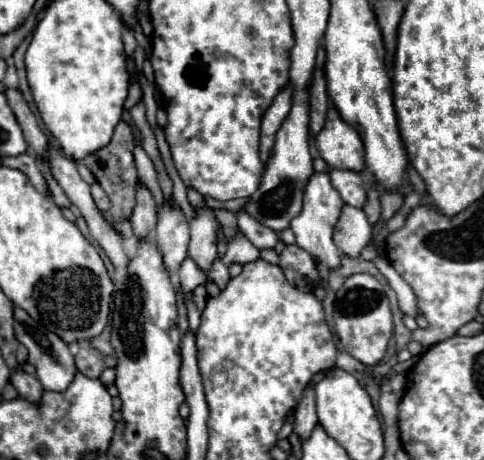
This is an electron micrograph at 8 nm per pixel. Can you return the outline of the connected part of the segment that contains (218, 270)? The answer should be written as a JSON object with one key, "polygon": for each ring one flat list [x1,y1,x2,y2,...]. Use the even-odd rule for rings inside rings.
{"polygon":[[216,259,216,261,214,261,214,265,210,265,208,275,210,275,210,279,212,279,212,281,216,281,216,283,218,283,218,287,220,287,220,289,224,289,224,287,226,287,226,283,230,281,228,267,222,263,222,259]]}

